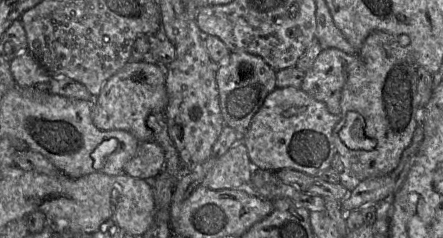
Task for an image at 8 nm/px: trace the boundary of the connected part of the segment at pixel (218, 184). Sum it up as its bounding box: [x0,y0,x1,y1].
[202,143,252,190]

